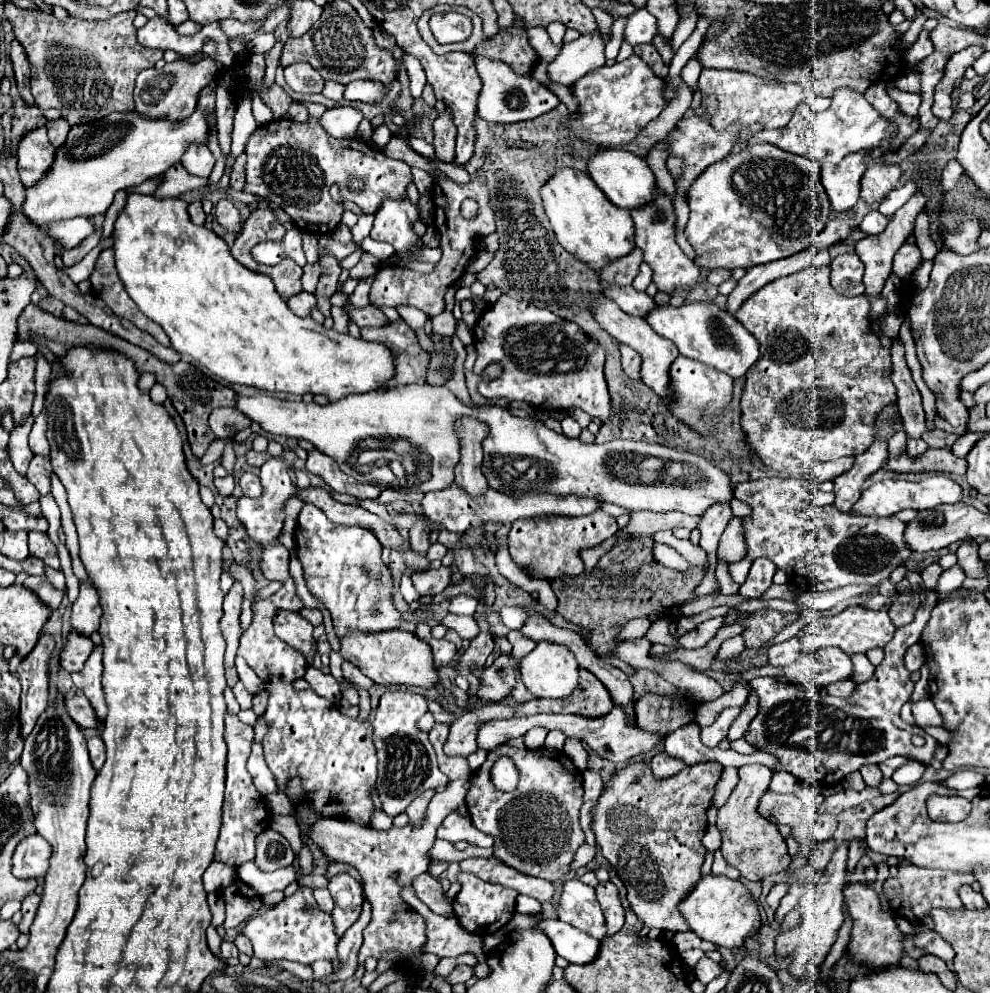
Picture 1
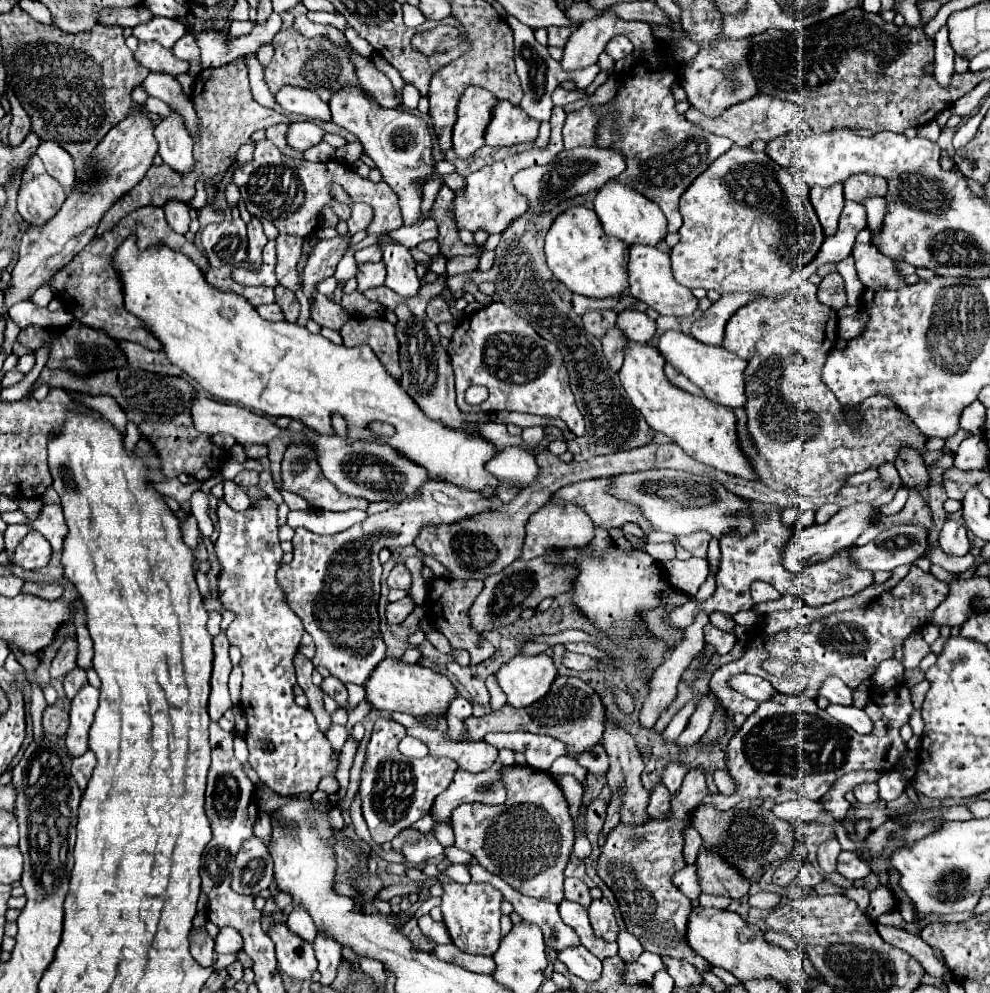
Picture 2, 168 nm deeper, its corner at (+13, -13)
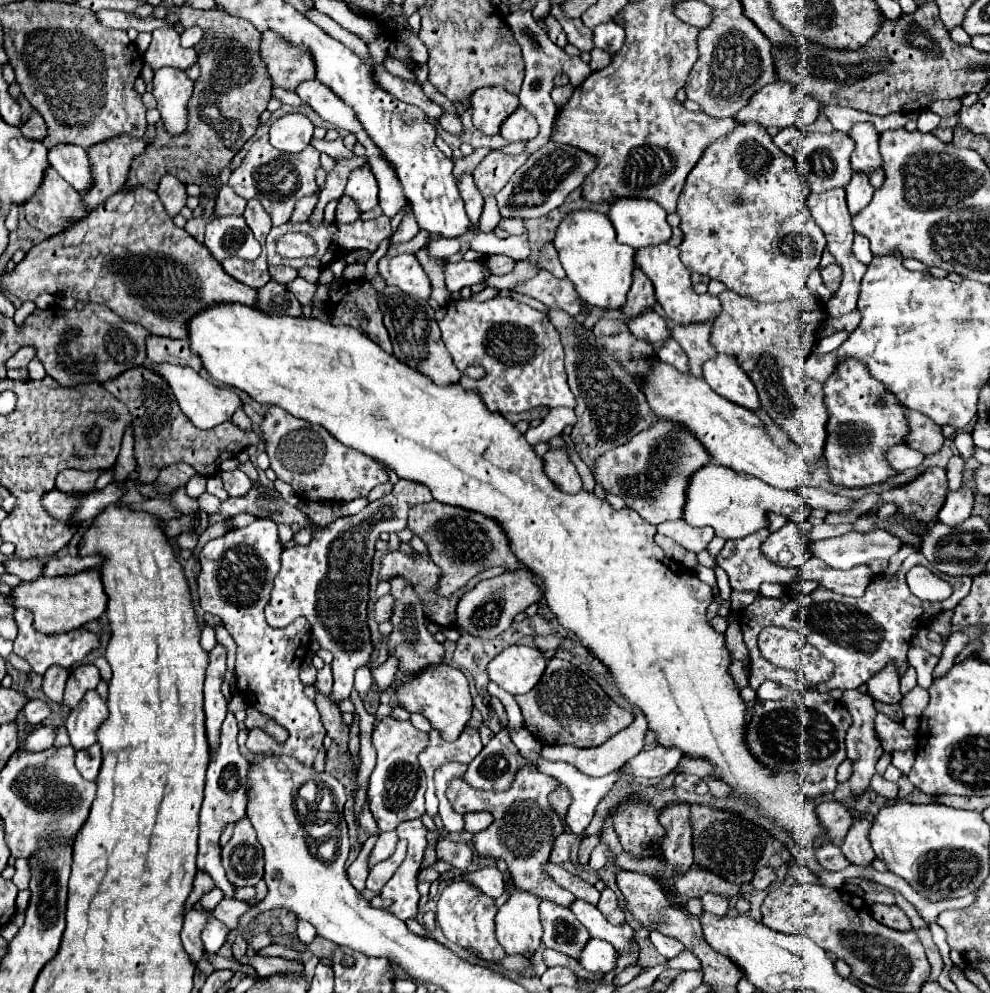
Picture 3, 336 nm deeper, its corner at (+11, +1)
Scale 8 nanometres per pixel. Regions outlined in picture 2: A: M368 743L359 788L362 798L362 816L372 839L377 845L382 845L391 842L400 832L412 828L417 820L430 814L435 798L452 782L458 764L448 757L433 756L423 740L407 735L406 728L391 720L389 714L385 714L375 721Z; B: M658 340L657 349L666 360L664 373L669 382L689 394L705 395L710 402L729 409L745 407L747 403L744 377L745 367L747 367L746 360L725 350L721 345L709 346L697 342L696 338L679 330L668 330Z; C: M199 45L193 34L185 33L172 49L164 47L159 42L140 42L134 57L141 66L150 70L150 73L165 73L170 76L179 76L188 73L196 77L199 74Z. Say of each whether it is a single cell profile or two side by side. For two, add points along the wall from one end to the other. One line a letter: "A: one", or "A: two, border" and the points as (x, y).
A: two, border (406, 734), (398, 744), (400, 751), (405, 755), (417, 758), (429, 753)
B: two, border (666, 363), (670, 362), (676, 367), (703, 394)
C: two, border (172, 49), (172, 52), (178, 58), (188, 63), (188, 72)

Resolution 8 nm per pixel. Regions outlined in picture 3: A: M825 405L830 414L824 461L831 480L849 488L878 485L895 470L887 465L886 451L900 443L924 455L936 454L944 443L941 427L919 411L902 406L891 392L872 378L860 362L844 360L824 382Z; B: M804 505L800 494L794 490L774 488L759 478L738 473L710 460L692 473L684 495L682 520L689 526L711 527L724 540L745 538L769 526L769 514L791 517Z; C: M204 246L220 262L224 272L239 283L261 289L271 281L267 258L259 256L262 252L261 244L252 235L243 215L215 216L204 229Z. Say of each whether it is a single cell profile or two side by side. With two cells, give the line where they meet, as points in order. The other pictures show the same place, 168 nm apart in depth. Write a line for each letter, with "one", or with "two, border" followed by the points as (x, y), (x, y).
A: two, border (903, 406), (901, 409), (906, 422), (907, 432), (903, 436), (902, 442)
B: one
C: two, border (259, 256), (253, 260), (232, 256), (226, 257), (220, 262)

